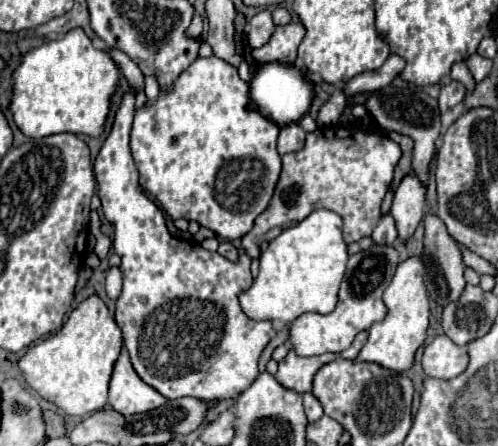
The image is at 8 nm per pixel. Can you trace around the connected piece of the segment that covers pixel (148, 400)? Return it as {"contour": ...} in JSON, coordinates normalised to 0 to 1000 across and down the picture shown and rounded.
{"contour":[[[249,778],[241,787],[241,800],[229,814],[217,904],[225,908],[225,917],[233,917],[237,926],[249,926],[249,930],[305,922],[333,904],[333,895],[313,872],[293,863],[273,841],[273,832],[257,805],[257,787]]]}

